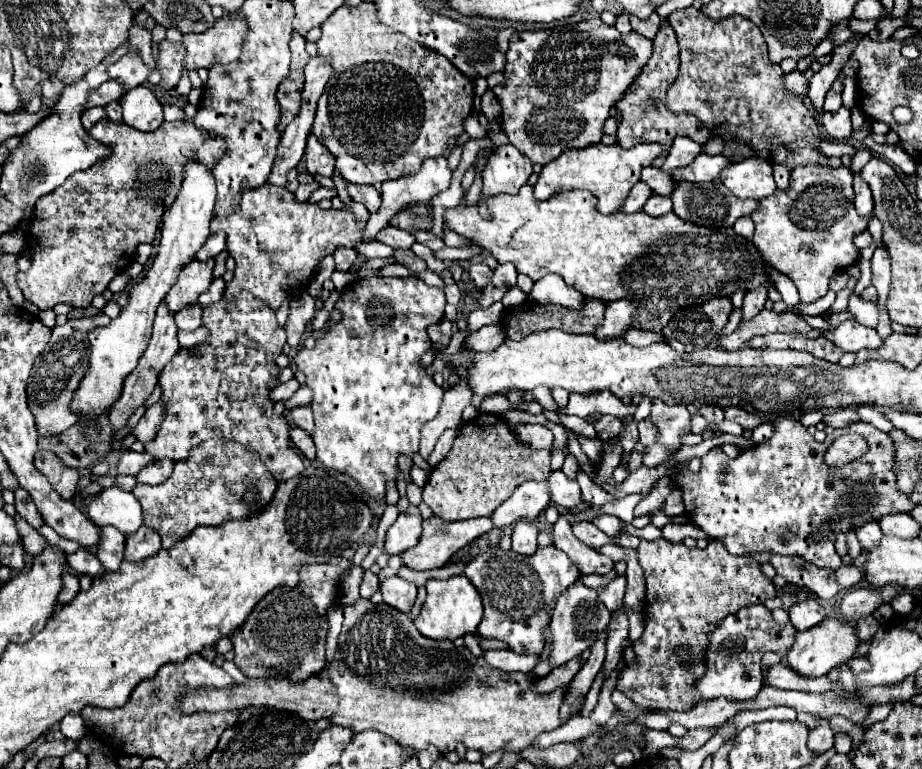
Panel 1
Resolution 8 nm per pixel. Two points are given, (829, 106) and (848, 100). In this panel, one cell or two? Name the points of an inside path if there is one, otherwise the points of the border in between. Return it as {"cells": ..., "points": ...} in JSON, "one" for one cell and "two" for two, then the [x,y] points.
{"cells":"two","points":[[843,76],[843,106]]}

